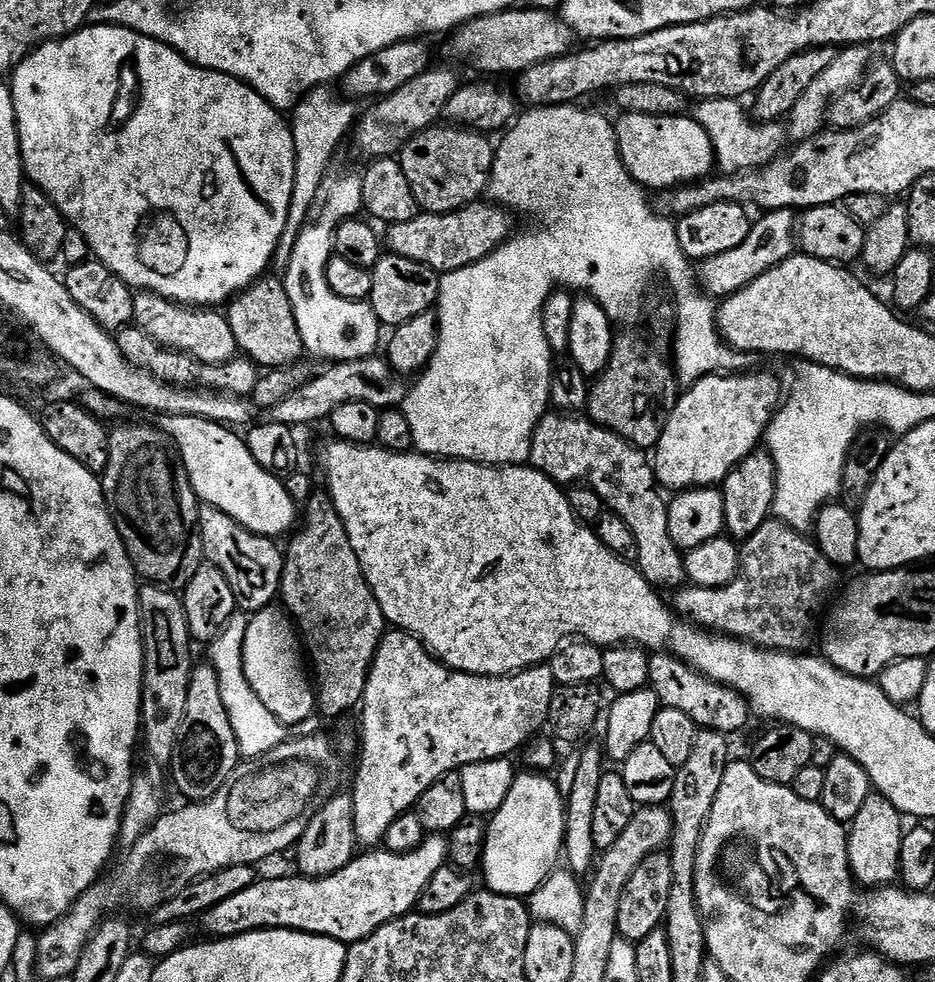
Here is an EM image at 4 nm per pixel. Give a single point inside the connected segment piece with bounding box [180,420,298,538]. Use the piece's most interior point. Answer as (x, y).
(223, 473)

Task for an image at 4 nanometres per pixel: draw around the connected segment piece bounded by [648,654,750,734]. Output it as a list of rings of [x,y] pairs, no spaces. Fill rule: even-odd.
[[[656,654],[650,659],[648,683],[661,705],[689,715],[697,729],[733,734],[750,720],[748,701],[722,684],[714,684],[671,654]]]

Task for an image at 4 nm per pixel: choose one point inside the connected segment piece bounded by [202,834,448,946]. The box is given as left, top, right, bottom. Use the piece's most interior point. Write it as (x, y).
(353, 903)

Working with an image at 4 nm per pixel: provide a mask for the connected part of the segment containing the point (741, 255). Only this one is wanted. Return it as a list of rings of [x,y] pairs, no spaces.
[[[793,209],[764,212],[761,217],[761,220],[757,219],[753,223],[750,234],[746,234],[746,242],[742,242],[742,246],[734,246],[734,250],[726,250],[726,254],[714,254],[714,258],[699,261],[698,283],[709,296],[732,296],[738,290],[753,284],[758,277],[769,272],[774,266],[788,260],[797,251],[798,224],[794,219]]]

